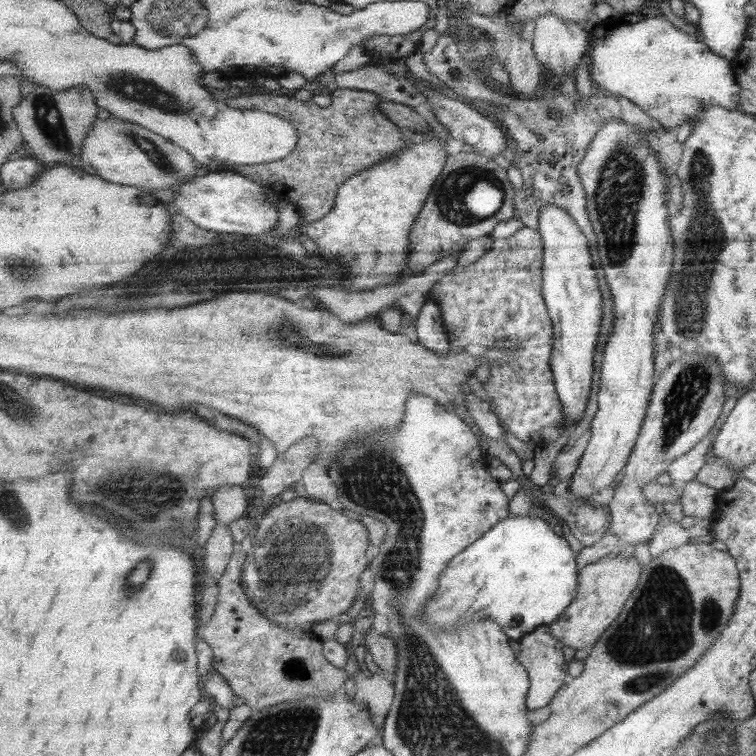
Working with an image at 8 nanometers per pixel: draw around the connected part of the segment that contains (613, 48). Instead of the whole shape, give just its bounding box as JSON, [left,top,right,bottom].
[589,13,741,130]

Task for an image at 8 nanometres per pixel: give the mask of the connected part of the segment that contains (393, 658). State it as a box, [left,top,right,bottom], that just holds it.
[366,627,400,674]

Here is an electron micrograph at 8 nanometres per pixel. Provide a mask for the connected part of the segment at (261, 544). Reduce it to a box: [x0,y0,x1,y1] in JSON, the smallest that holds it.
[244,497,373,630]

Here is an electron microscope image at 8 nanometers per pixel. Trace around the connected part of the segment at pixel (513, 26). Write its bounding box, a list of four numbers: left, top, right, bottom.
[467,8,545,97]

